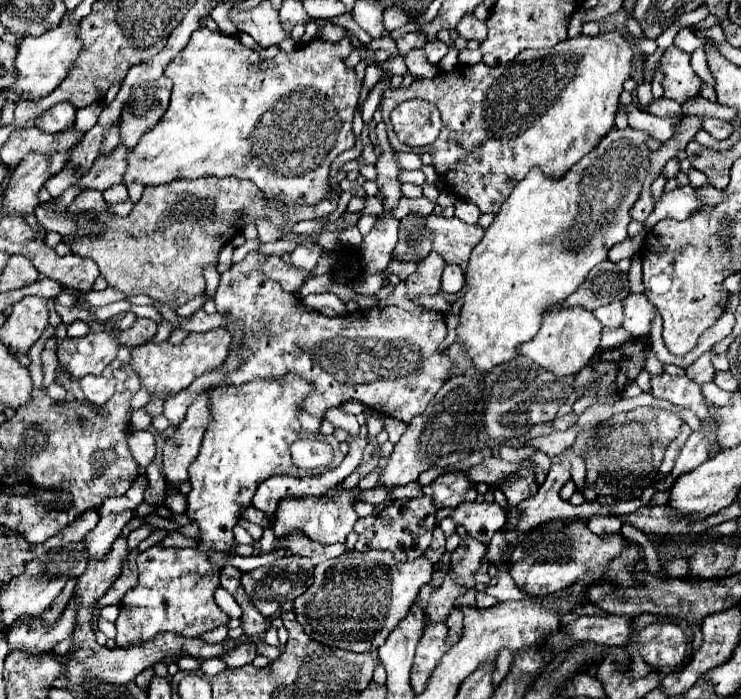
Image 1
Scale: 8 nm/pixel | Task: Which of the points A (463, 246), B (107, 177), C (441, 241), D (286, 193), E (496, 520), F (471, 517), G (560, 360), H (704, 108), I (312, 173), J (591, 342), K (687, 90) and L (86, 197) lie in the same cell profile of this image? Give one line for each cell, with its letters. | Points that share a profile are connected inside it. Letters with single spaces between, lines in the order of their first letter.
A C
B
D I
E F
G J
H
K
L

